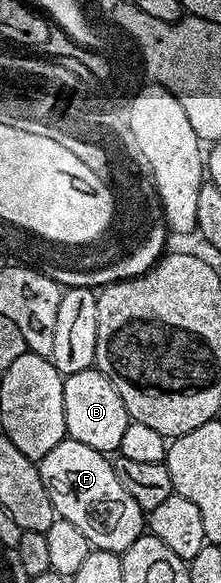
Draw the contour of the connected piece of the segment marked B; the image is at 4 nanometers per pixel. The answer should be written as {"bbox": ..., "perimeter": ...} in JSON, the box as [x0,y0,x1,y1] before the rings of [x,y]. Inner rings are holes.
{"bbox":[63,366,129,454],"perimeter":[[[92,366],[63,377],[63,405],[70,439],[85,442],[85,446],[93,446],[93,450],[104,454],[118,453],[129,417],[121,394],[117,394],[113,382],[109,382],[103,372]]]}

